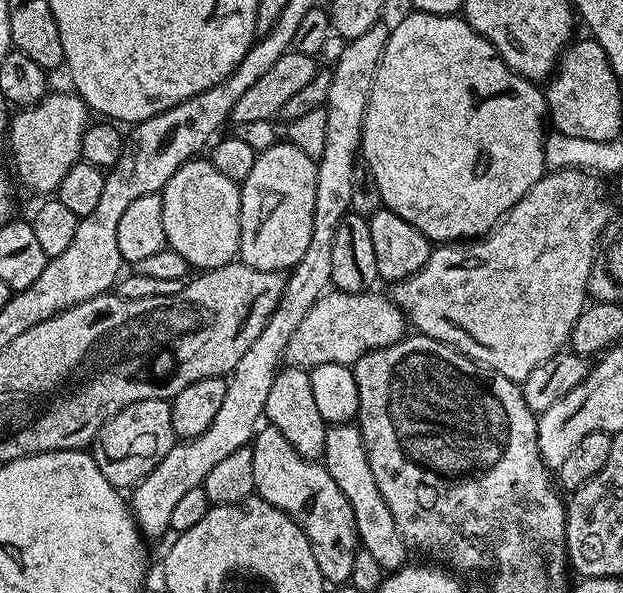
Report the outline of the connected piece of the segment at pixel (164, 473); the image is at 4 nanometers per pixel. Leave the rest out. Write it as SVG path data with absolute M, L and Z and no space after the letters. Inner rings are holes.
M379 23L364 31L364 35L341 46L343 49L338 53L338 62L332 65L332 88L328 91L324 106L328 115L328 136L324 138L324 155L317 161L316 211L312 215L312 239L308 242L300 263L289 270L284 295L280 295L276 311L272 311L268 323L264 323L264 331L256 335L256 343L252 343L252 347L244 351L240 363L236 363L234 370L225 378L224 403L220 403L220 411L216 411L212 423L208 423L208 431L193 439L182 439L175 443L172 451L168 451L162 462L139 485L134 486L129 494L128 504L143 538L150 539L167 532L178 500L192 487L201 485L208 471L212 471L212 467L216 467L220 459L232 455L232 451L247 448L253 442L266 411L268 390L271 389L272 379L285 356L288 339L292 339L292 331L296 331L304 315L308 315L318 298L331 288L332 242L336 240L336 227L340 227L340 219L351 212L352 167L360 157L362 124L368 107L368 95L372 91L372 79L380 67L390 31L389 24Z

